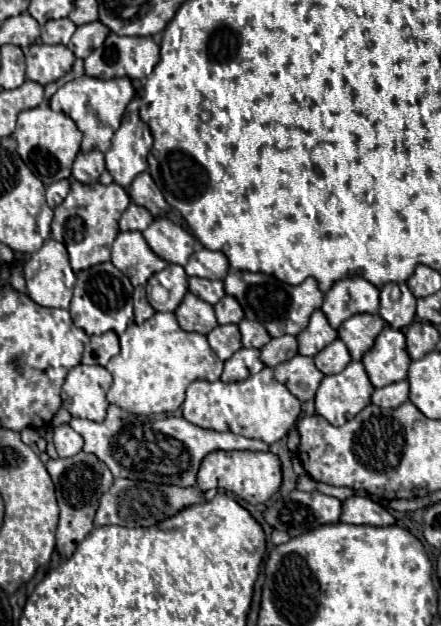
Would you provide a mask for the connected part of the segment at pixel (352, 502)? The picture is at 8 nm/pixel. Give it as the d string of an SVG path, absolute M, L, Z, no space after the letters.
M351 496L341 502L339 520L347 524L369 524L369 526L387 526L393 522L389 512L381 504L359 496Z

